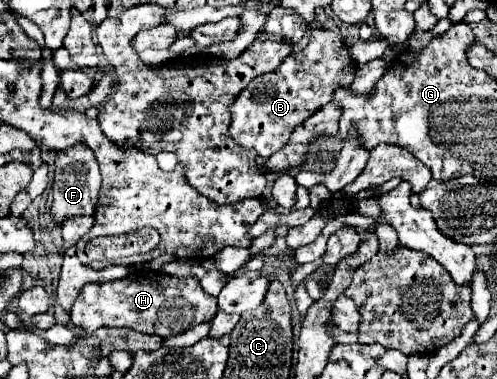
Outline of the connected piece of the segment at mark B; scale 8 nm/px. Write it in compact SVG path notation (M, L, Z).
M319 25L311 27L311 41L299 53L291 53L277 71L255 77L231 105L231 139L243 149L255 149L267 161L277 149L287 145L295 125L301 125L315 109L327 105L333 93L349 87L355 79L357 63L351 59L345 41Z

